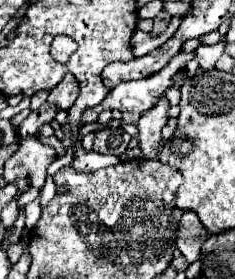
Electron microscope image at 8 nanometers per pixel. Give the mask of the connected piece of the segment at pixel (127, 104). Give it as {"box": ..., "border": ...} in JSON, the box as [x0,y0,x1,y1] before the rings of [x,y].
{"box":[83,52,193,122],"border":[[[179,52],[163,70],[155,72],[149,78],[143,80],[135,80],[135,82],[123,82],[119,86],[115,86],[107,98],[95,106],[83,112],[83,122],[95,122],[97,116],[103,110],[121,110],[121,112],[131,112],[131,114],[143,114],[145,110],[153,108],[159,98],[165,94],[165,90],[173,84],[173,76],[177,72],[181,72],[189,60],[193,60],[193,54],[183,54]]]}

